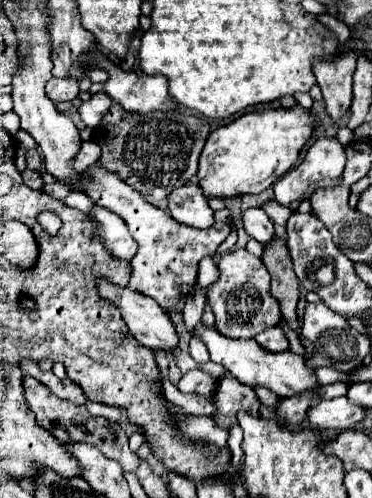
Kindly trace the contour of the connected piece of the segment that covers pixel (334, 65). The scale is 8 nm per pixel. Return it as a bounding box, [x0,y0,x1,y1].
[313,52,355,120]

